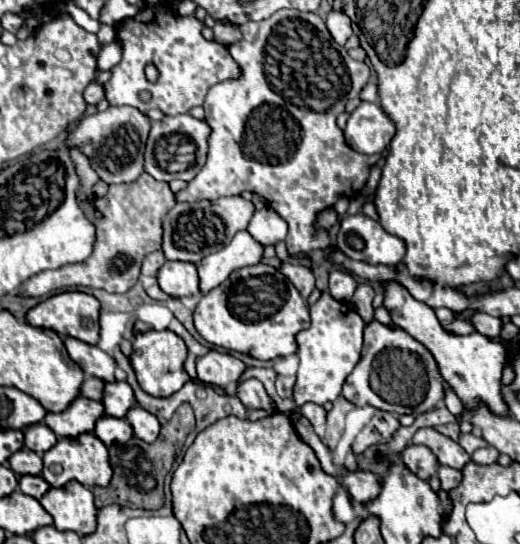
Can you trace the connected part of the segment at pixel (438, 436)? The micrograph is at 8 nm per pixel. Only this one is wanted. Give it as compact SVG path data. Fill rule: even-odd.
M421 428L415 432L413 436L413 444L423 444L427 446L439 460L439 464L443 466L451 466L451 468L463 468L471 456L451 438L443 436L441 432L437 432L435 428Z

